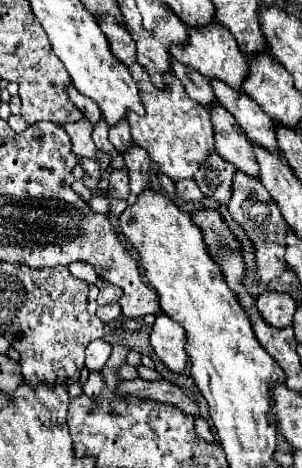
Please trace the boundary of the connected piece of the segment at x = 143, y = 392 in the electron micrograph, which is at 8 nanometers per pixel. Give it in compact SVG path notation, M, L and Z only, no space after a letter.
M135 379L135 381L121 381L119 393L131 393L141 399L153 399L161 403L169 403L179 407L187 415L199 415L199 407L183 393L181 387L177 387L171 381L145 381L145 379Z

